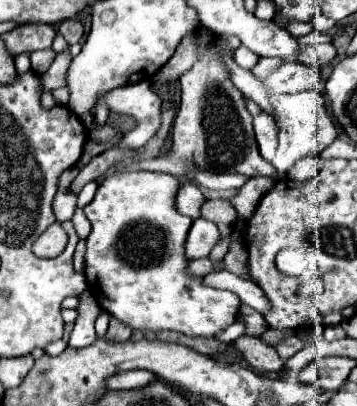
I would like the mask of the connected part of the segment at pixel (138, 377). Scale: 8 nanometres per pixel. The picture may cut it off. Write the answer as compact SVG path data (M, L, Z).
M130 370L130 372L118 372L108 380L110 390L136 390L144 388L152 382L156 382L158 376L148 370Z

